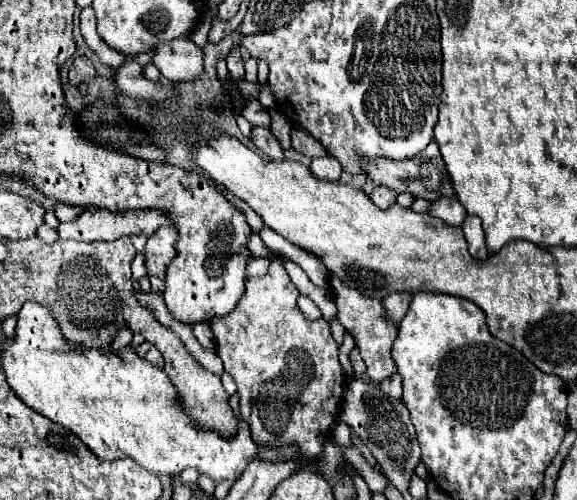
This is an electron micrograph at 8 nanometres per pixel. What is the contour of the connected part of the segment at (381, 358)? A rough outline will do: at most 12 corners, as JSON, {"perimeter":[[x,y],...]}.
{"perimeter":[[330,276],[338,320],[354,334],[368,378],[396,372],[390,356],[398,326],[380,298]]}

